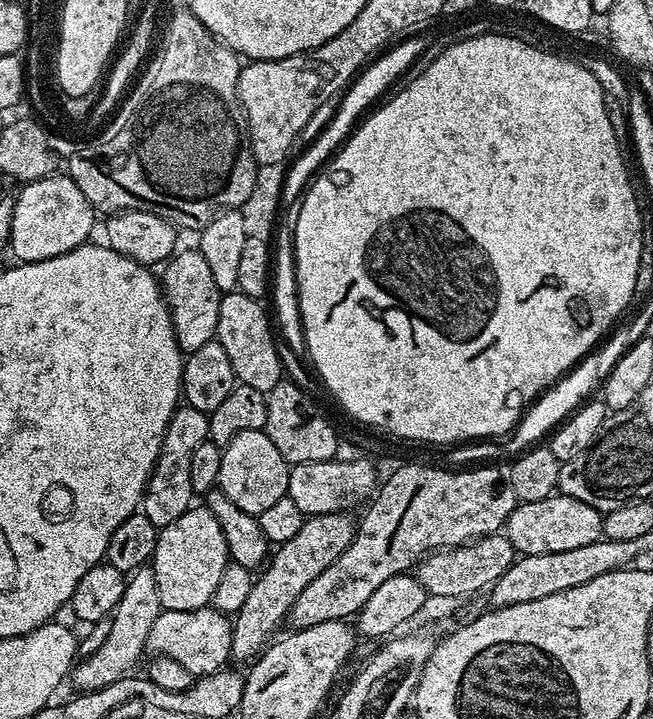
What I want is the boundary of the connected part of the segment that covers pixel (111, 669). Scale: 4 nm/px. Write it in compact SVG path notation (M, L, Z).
M150 566L136 569L127 577L122 598L116 609L112 611L110 638L106 638L101 649L90 656L83 657L73 667L70 673L70 684L73 684L81 693L93 692L129 675L135 669L132 667L139 662L140 655L145 655L150 638L150 626L154 626L154 618L158 618L161 611L158 582L154 579L154 570Z

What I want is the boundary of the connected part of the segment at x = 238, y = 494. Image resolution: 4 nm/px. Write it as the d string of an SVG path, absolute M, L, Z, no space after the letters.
M242 430L222 449L222 470L218 487L246 514L260 517L262 510L267 510L278 498L288 494L289 463L278 454L278 446L270 442L263 430Z

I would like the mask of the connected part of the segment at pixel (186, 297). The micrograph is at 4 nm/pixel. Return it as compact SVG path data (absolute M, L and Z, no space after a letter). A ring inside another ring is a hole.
M195 247L188 248L185 252L177 251L167 261L164 270L162 295L167 303L168 313L172 315L176 345L179 346L181 352L187 354L198 350L198 346L206 346L206 342L214 339L222 294L218 286L214 286L214 278L210 274L210 265L206 262L206 258Z

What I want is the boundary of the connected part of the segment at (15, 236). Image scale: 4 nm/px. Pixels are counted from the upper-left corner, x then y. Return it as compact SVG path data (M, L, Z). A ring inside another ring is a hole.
M66 174L45 176L43 180L34 180L23 185L24 188L14 196L12 205L12 235L10 237L10 252L16 255L20 262L38 262L46 258L58 258L58 254L66 254L80 244L89 243L92 227L98 219L92 203L78 190L78 186Z

